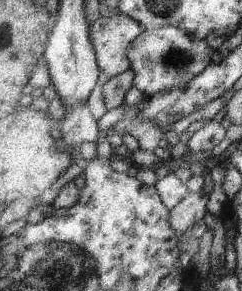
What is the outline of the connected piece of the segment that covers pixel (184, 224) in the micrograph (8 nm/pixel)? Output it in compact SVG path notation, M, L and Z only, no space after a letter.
M203 189L198 192L189 191L188 196L171 210L170 224L178 235L187 234L194 224L198 224L206 216L206 212L210 212L209 195Z

